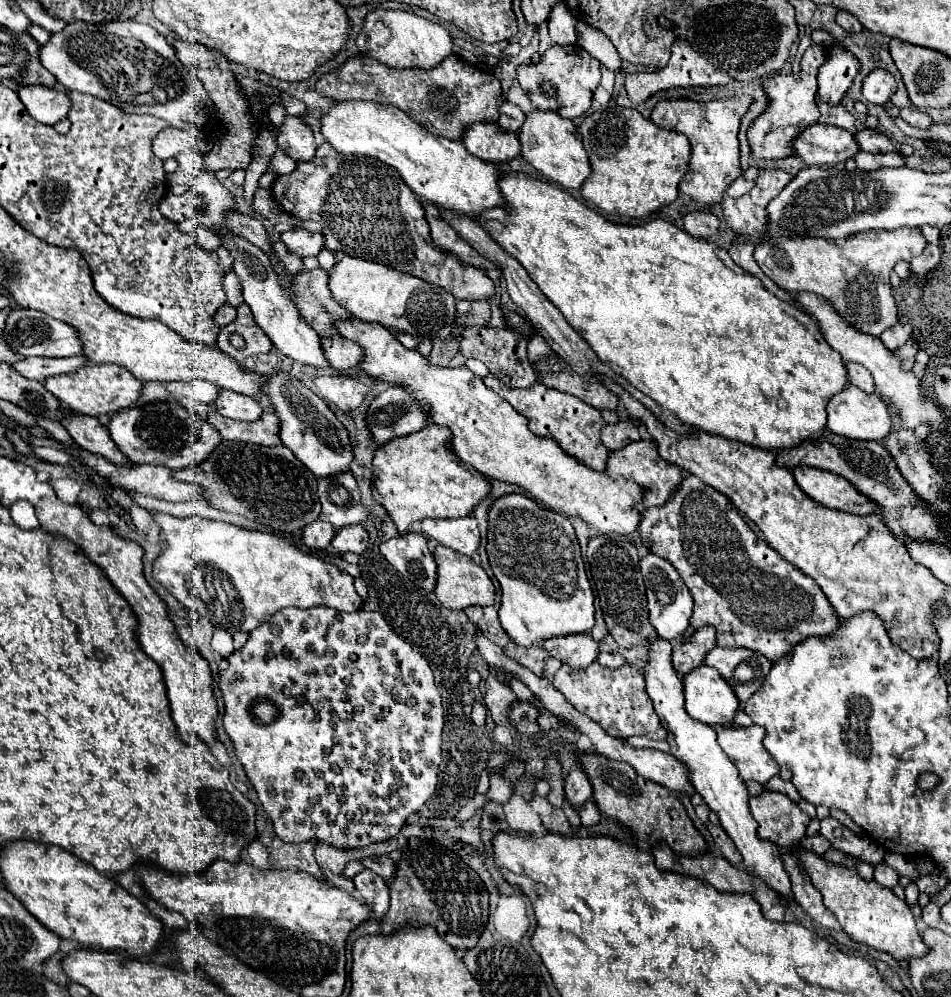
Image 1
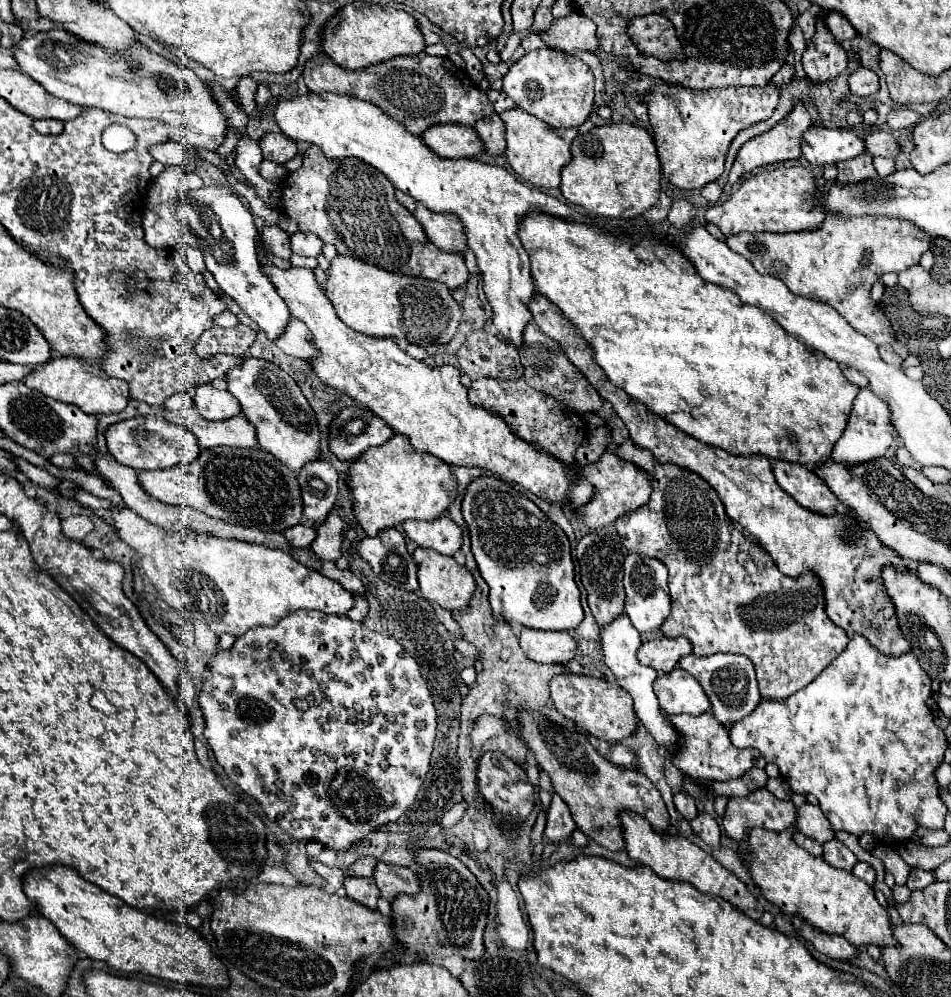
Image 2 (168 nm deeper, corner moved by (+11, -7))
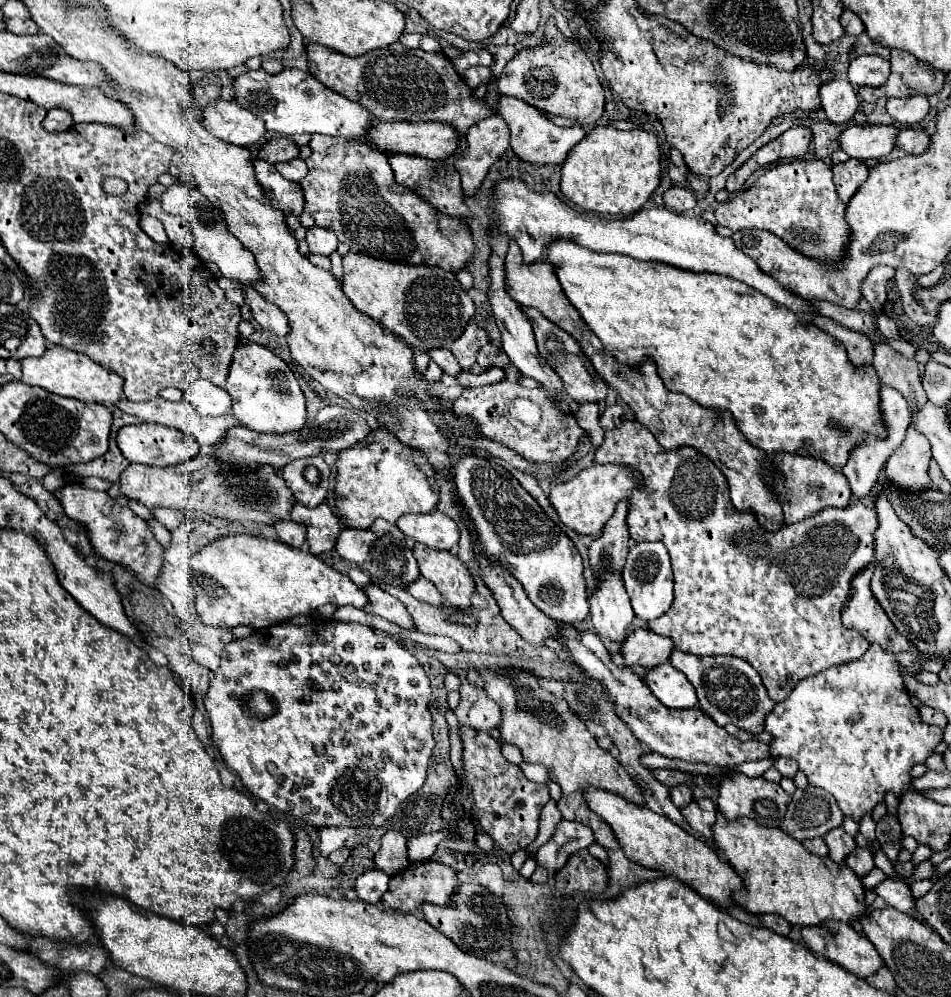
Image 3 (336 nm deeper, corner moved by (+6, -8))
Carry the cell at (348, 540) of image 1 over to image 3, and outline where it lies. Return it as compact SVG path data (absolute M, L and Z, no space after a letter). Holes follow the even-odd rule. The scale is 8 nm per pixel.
M295 503L291 509L291 519L307 527L307 545L311 553L323 555L333 551L333 543L341 531L341 523L327 503L321 503L313 509Z

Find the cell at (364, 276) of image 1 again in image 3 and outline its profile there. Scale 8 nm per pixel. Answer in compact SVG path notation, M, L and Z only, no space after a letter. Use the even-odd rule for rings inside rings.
M347 253L343 257L343 269L343 291L351 303L373 321L383 323L387 331L401 337L409 347L423 351L451 347L475 313L475 305L455 273L441 267L403 265L361 253Z

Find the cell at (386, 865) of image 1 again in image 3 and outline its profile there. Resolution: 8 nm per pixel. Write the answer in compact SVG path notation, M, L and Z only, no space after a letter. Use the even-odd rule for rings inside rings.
M437 861L411 863L411 865L407 865L403 869L403 873L397 873L397 875L391 877L389 889L383 895L381 903L383 903L383 907L395 909L395 911L401 911L401 913L419 911L419 907L423 903L449 907L451 905L451 897L457 893L457 887L459 887L459 879L457 879L457 871L453 867L437 863Z

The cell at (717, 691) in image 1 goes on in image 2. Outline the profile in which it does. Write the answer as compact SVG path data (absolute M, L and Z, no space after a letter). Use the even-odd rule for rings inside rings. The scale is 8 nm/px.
M682 668L672 670L672 674L662 674L654 682L654 692L666 714L700 716L710 710L710 700L704 688Z

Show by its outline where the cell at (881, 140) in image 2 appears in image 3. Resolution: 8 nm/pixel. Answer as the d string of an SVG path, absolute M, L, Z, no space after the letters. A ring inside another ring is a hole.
M907 127L901 129L897 135L897 149L903 149L911 155L921 155L929 147L929 133L921 127Z

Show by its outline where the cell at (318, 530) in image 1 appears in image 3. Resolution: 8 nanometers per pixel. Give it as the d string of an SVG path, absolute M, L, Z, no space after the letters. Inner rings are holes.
M283 519L273 523L275 535L279 541L283 541L289 547L303 547L305 545L305 527L301 523L295 523L291 519Z

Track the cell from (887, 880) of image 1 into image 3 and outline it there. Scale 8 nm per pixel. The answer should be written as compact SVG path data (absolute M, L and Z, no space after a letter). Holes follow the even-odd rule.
M873 841L871 843L871 847L855 847L849 855L847 855L847 859L845 859L845 863L847 863L847 867L851 869L851 871L855 871L855 875L865 875L865 873L869 873L873 867L875 867L875 863L873 863L873 851L875 849L879 849L879 843L877 841Z

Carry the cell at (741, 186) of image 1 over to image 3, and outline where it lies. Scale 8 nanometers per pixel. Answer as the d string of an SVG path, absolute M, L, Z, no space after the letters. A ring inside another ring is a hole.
M687 171L687 183L689 183L689 187L691 187L695 193L703 193L703 191L709 189L709 181L693 175L691 171Z

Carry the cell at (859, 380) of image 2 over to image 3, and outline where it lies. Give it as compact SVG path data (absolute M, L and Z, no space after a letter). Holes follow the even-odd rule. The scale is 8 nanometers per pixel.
M817 317L815 319L815 325L823 331L827 331L829 335L833 335L835 339L841 339L841 343L847 347L847 353L849 353L849 359L861 367L861 365L869 365L871 359L873 359L873 343L867 335L861 335L845 325L841 325L839 321L831 319L831 317Z

